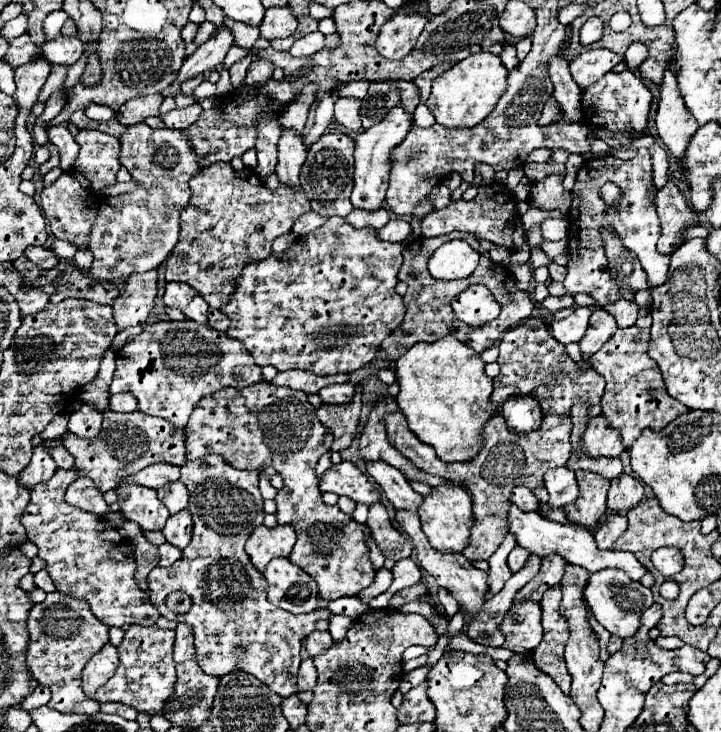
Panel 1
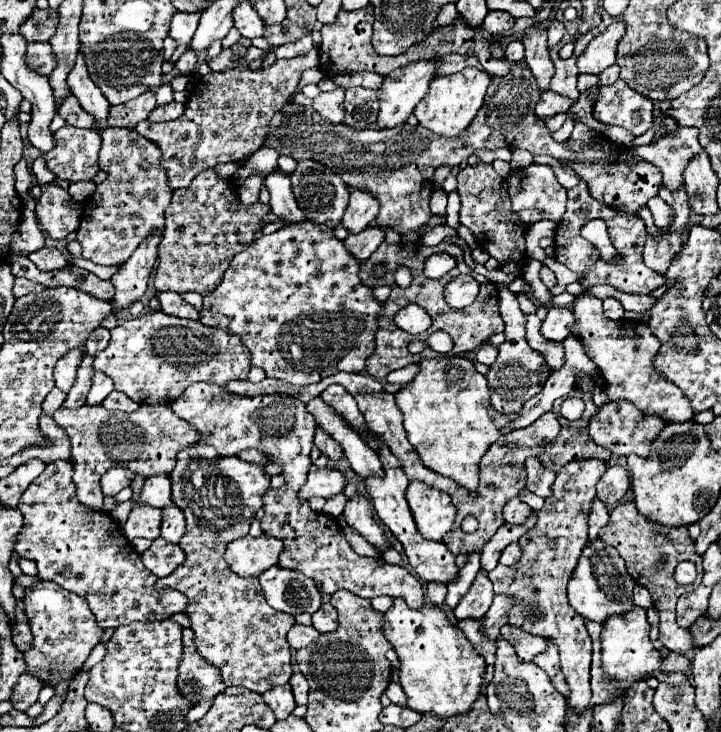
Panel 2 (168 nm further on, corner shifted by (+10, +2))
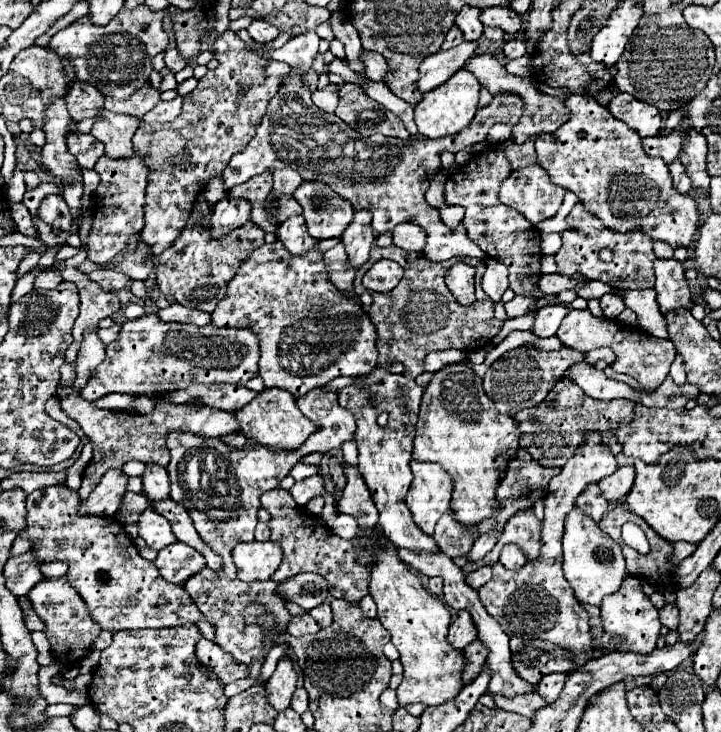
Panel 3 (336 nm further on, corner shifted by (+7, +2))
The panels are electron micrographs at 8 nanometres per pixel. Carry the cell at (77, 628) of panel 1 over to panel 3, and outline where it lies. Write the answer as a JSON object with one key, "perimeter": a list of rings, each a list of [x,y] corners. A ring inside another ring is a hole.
{"perimeter":[[[43,579],[39,581],[31,591],[29,591],[29,601],[33,605],[33,611],[39,615],[39,619],[45,625],[45,635],[51,643],[53,659],[59,663],[81,663],[83,657],[89,655],[93,641],[99,637],[101,629],[97,623],[91,619],[89,609],[85,601],[75,593],[75,589],[63,579]]]}

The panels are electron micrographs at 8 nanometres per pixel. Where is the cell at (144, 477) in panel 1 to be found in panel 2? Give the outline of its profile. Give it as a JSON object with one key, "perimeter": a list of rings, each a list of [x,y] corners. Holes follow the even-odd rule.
{"perimeter":[[[112,467],[106,471],[100,483],[104,497],[116,497],[122,491],[122,487],[128,487],[128,471],[122,467]]]}

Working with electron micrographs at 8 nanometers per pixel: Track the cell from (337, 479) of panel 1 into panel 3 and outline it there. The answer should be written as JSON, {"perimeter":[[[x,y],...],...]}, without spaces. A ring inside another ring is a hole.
{"perimeter":[[[311,475],[303,481],[297,481],[291,487],[291,495],[297,501],[299,507],[305,507],[313,497],[323,495],[325,493],[325,485],[323,485],[323,477],[321,475]]]}

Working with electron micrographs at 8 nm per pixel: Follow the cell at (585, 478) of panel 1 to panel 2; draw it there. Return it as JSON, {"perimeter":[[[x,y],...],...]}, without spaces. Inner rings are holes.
{"perimeter":[[[574,459],[564,465],[562,471],[556,473],[556,481],[552,483],[552,495],[546,497],[544,507],[538,511],[536,525],[520,537],[522,557],[516,565],[506,567],[498,565],[488,573],[488,579],[494,583],[494,593],[504,593],[514,597],[514,603],[508,611],[508,623],[544,639],[550,639],[560,653],[562,673],[570,687],[568,703],[582,713],[592,697],[590,691],[590,657],[592,657],[592,639],[586,631],[584,619],[572,611],[566,585],[568,575],[572,575],[572,567],[576,567],[576,559],[584,543],[588,541],[586,515],[592,507],[592,499],[596,497],[596,483],[606,473],[608,465],[600,459]]]}

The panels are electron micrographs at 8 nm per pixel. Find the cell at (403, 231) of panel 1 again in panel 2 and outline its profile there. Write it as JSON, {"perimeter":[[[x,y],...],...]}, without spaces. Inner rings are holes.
{"perimeter":[[[368,227],[368,231],[362,231],[360,235],[348,235],[344,239],[344,247],[348,253],[352,251],[354,259],[366,261],[382,241],[384,241],[384,229]]]}

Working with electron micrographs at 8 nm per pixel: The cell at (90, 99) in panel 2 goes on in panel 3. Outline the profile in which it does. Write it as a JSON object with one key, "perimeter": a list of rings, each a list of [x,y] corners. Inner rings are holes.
{"perimeter":[[[101,107],[95,115],[91,135],[105,145],[105,155],[113,159],[131,157],[133,155],[131,137],[137,125],[139,125],[139,119],[129,117],[129,115],[111,113],[105,107]]]}

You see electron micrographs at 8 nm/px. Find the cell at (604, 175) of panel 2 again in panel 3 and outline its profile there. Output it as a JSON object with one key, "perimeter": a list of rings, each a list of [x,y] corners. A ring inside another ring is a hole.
{"perimeter":[[[569,95],[565,99],[565,107],[569,109],[571,117],[559,128],[559,132],[553,133],[555,138],[552,138],[552,133],[541,134],[534,144],[537,163],[543,165],[543,169],[559,171],[549,173],[551,181],[563,189],[571,189],[573,193],[577,193],[585,209],[593,215],[599,215],[605,227],[611,227],[613,231],[623,233],[639,229],[645,231],[651,239],[661,239],[671,247],[691,247],[695,229],[699,227],[697,203],[691,195],[681,195],[673,189],[669,167],[663,163],[663,159],[647,157],[641,149],[641,137],[635,131],[631,131],[625,123],[615,119],[607,111],[607,107],[599,105],[591,95]]]}

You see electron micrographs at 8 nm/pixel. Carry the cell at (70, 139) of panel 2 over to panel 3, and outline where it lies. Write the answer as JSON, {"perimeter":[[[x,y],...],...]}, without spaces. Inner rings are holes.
{"perimeter":[[[67,133],[67,149],[75,157],[81,169],[93,169],[97,159],[103,155],[103,143],[99,143],[93,135],[83,133]]]}

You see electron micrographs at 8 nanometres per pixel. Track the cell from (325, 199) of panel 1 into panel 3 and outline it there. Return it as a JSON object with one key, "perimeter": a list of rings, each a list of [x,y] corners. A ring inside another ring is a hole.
{"perimeter":[[[303,181],[293,197],[303,207],[307,229],[315,239],[341,237],[353,219],[351,203],[347,203],[347,199],[339,199],[331,187],[319,181]]]}

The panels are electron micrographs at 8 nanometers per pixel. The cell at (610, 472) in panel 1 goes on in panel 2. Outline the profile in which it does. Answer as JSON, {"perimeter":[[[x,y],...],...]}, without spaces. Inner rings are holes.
{"perimeter":[[[572,389],[568,397],[582,397],[586,401],[586,411],[582,415],[582,419],[578,421],[568,421],[564,419],[560,412],[562,399],[558,399],[553,404],[552,411],[560,421],[560,433],[556,435],[554,441],[546,443],[544,451],[540,453],[538,461],[552,471],[560,471],[560,467],[564,467],[566,463],[570,463],[576,457],[596,457],[602,461],[608,461],[610,451],[604,447],[598,447],[590,435],[588,435],[588,423],[590,419],[598,413],[598,407],[592,403],[592,395],[584,393],[580,389]]]}

